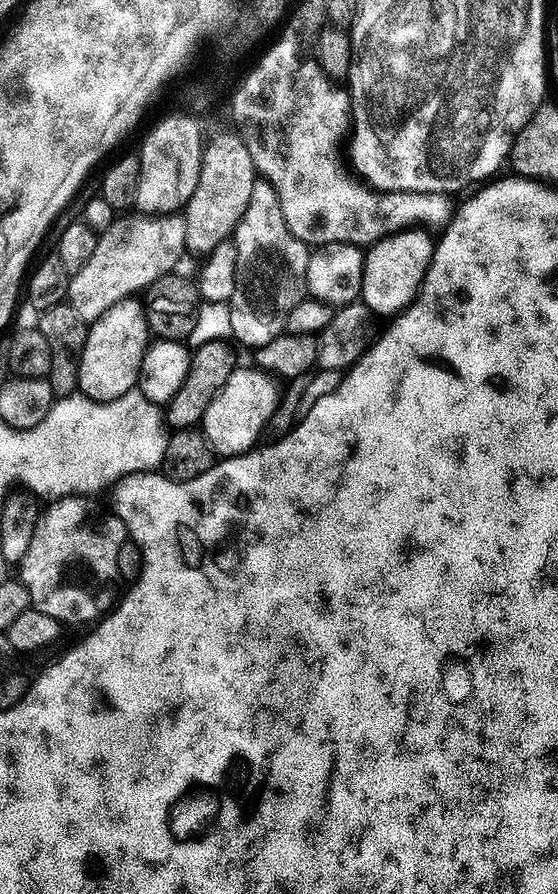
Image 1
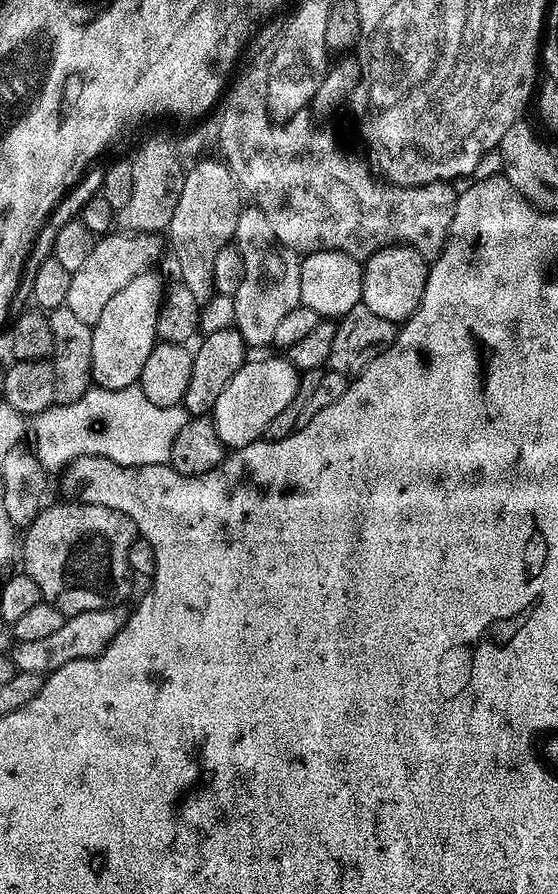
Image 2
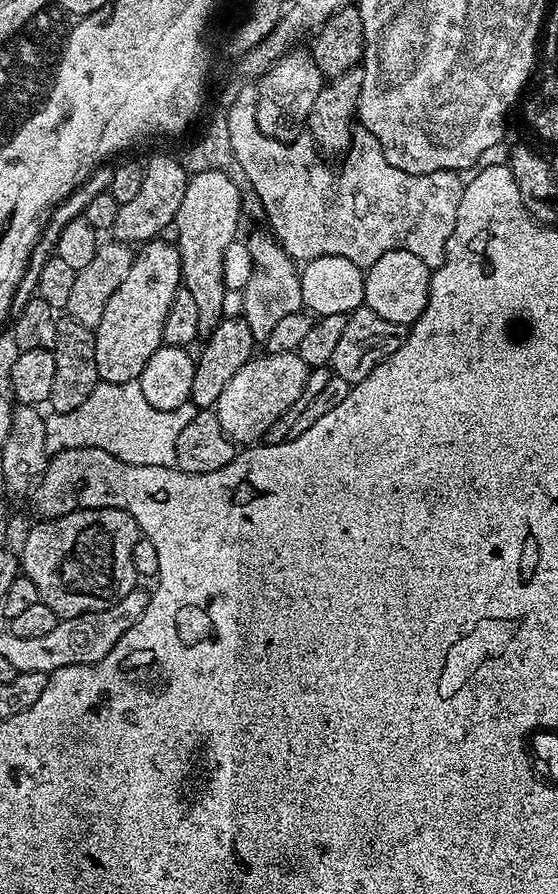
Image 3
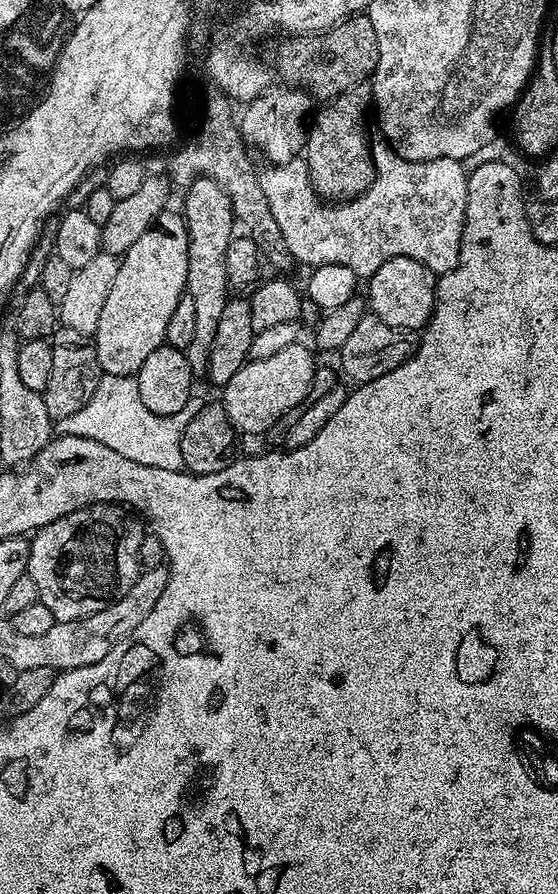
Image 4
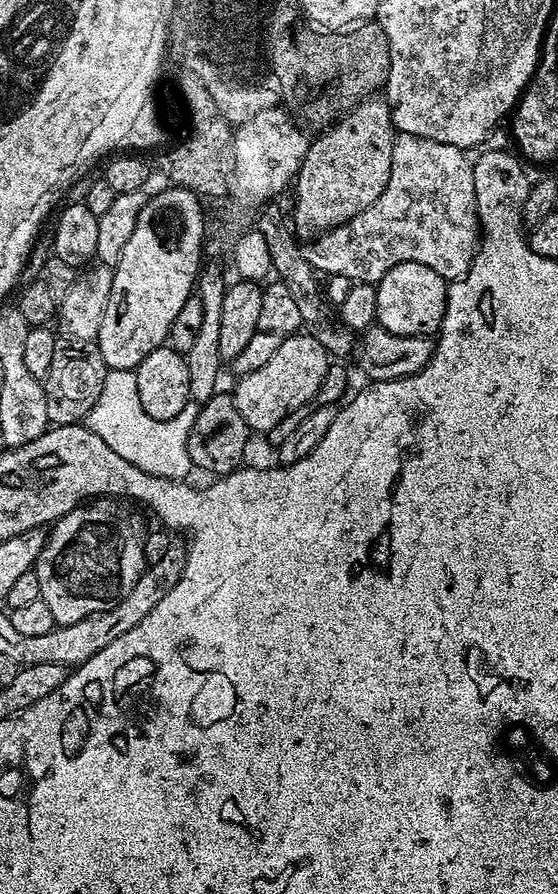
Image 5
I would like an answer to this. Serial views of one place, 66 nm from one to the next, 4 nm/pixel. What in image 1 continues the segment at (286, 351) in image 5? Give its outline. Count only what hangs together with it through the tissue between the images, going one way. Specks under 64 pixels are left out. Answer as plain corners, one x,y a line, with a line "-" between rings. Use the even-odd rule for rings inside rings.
237,366
230,378
226,378
226,386
222,386
214,402
206,406
202,421
203,434
217,457
240,456
243,452
251,452
257,447
259,440
256,439
265,435
270,418
280,400
281,389
276,388
275,383
277,384
277,381
269,373
255,366

